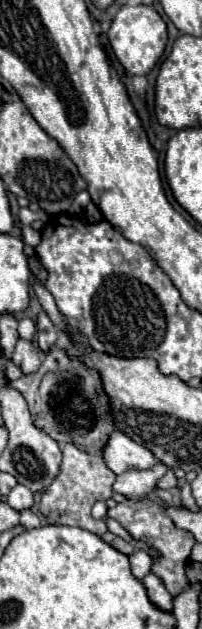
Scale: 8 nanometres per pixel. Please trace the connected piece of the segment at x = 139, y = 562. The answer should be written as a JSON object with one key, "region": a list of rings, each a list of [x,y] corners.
{"region":[[[135,550],[133,556],[129,556],[129,562],[131,562],[131,570],[137,578],[143,578],[151,570],[151,558],[143,550]]]}

